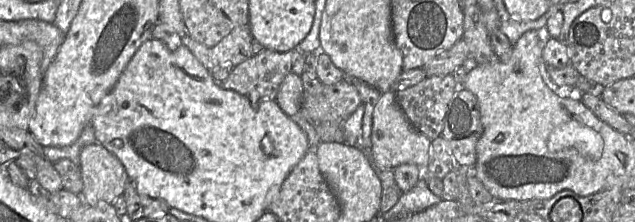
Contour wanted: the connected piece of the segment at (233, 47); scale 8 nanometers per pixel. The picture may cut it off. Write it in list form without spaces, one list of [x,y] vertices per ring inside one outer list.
[[[248,24],[233,29],[213,47],[207,47],[186,34],[180,38],[180,44],[187,47],[198,61],[209,71],[221,63],[236,66],[253,56],[252,35]]]

